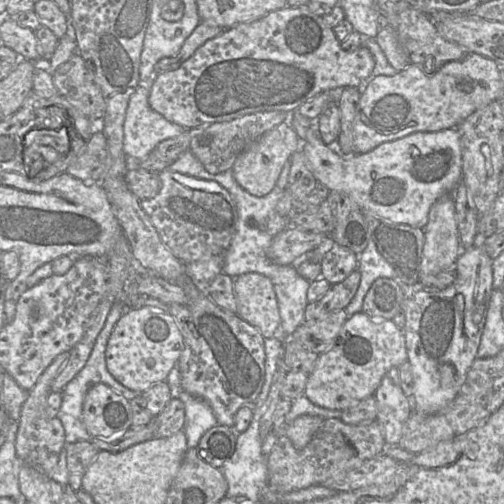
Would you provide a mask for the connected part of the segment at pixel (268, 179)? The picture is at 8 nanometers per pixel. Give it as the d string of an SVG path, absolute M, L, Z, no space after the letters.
M282 122L272 130L264 133L251 143L235 160L231 172L237 183L248 193L256 197L267 195L274 188L286 162L298 151L302 140L295 131Z

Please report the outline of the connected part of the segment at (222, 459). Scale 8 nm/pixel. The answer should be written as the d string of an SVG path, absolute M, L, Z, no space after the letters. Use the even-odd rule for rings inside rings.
M218 424L204 433L195 449L205 462L221 468L235 452L237 434L233 428Z

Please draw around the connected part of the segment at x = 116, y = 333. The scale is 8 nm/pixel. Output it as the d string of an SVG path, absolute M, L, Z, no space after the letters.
M141 307L125 312L114 326L105 351L106 368L122 386L143 393L154 384L166 381L183 348L182 334L168 312Z

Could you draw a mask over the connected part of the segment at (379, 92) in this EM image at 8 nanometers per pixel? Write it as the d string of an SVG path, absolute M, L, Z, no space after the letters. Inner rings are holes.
M467 52L463 59L450 61L442 65L437 71L431 74L424 73L418 66L408 64L407 67L392 76L376 75L372 76L363 83L361 97L359 100L358 113L353 125L353 154L364 154L370 152L382 143L394 141L415 132L437 132L445 129L456 128L469 115L475 111L487 106L488 104L498 101L502 93L502 83L500 79L500 69L493 60L483 57L479 54Z

